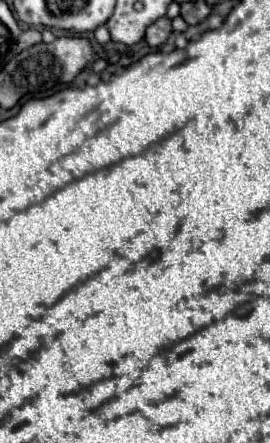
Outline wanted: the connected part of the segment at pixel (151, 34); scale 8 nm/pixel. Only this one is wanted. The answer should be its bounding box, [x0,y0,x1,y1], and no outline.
[145,17,173,47]

